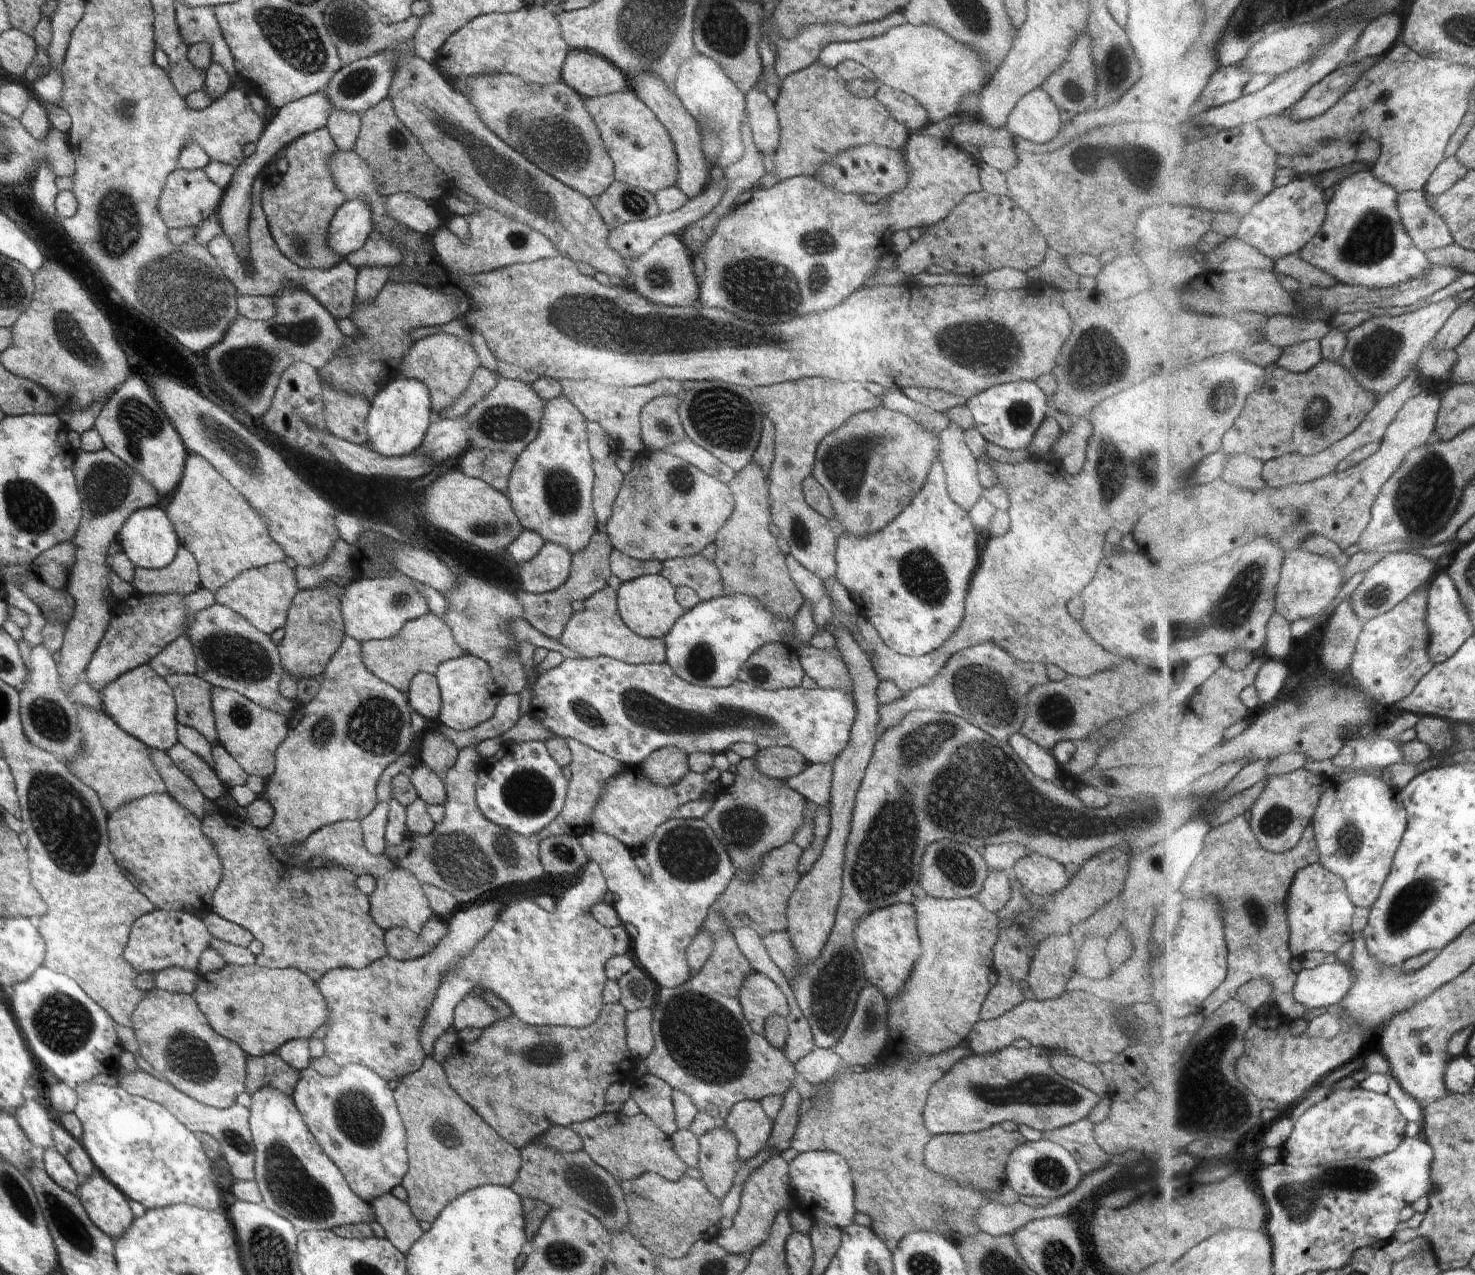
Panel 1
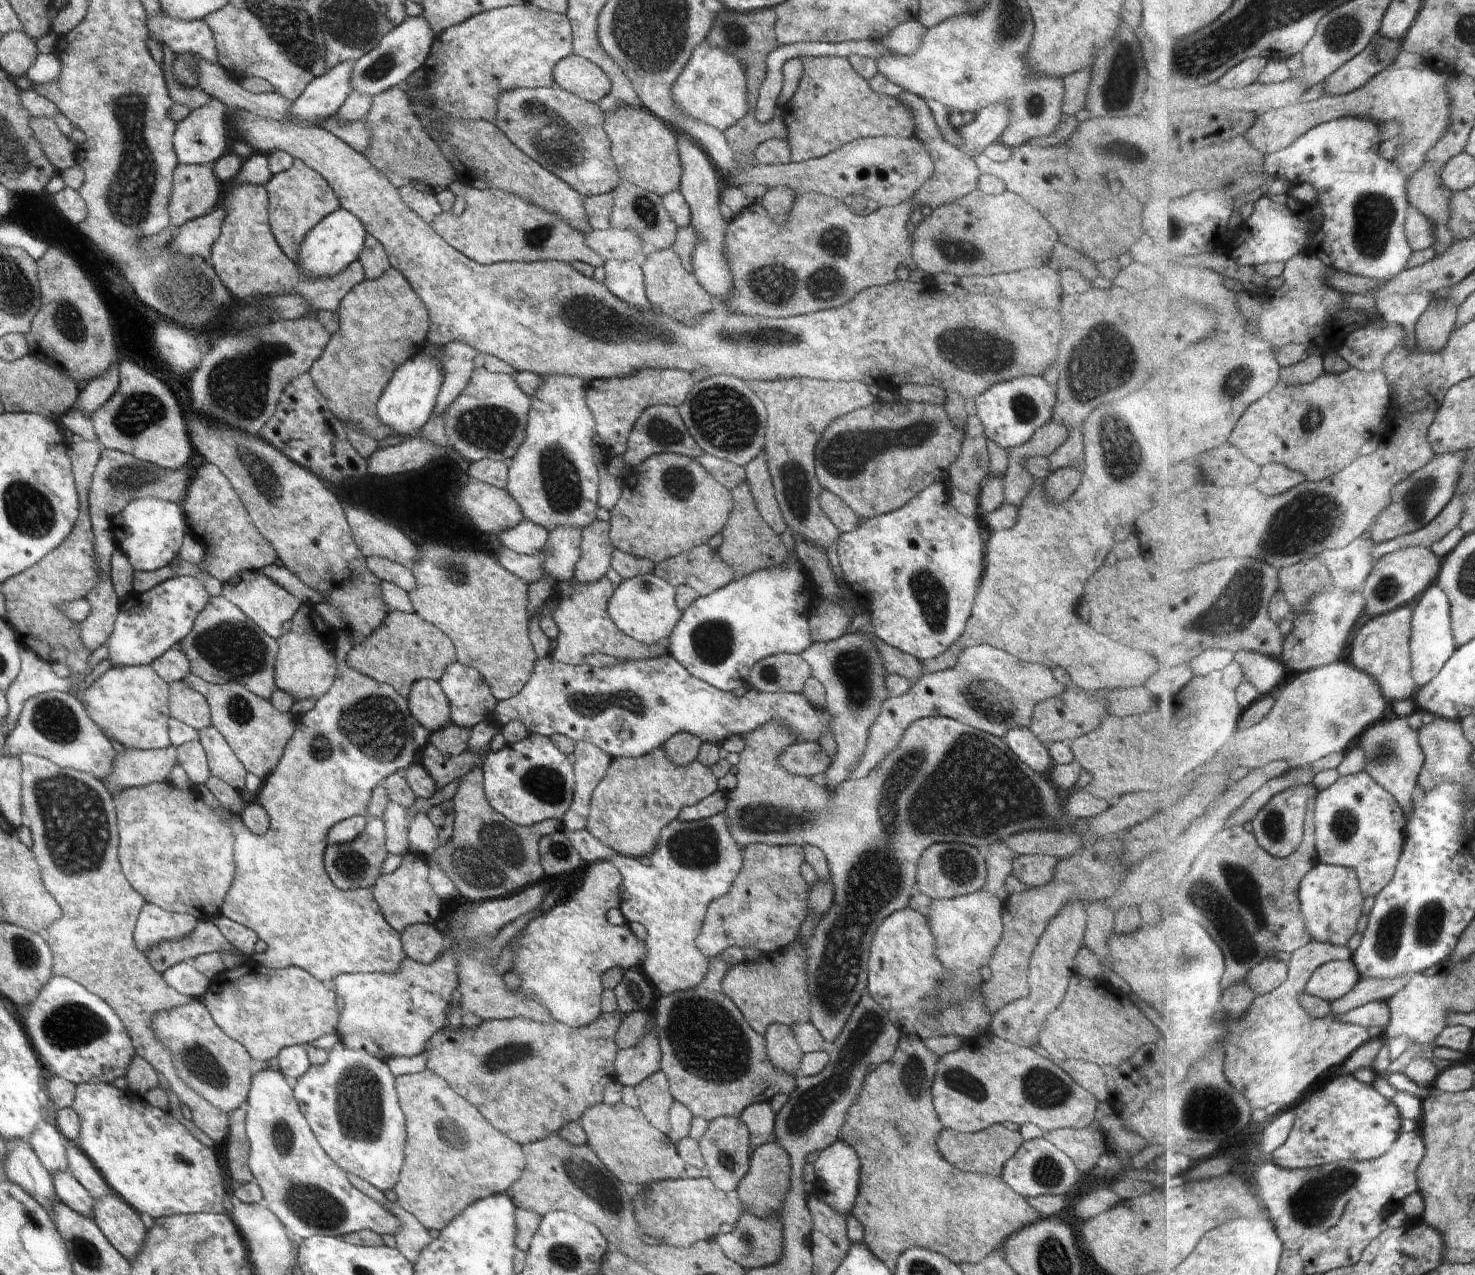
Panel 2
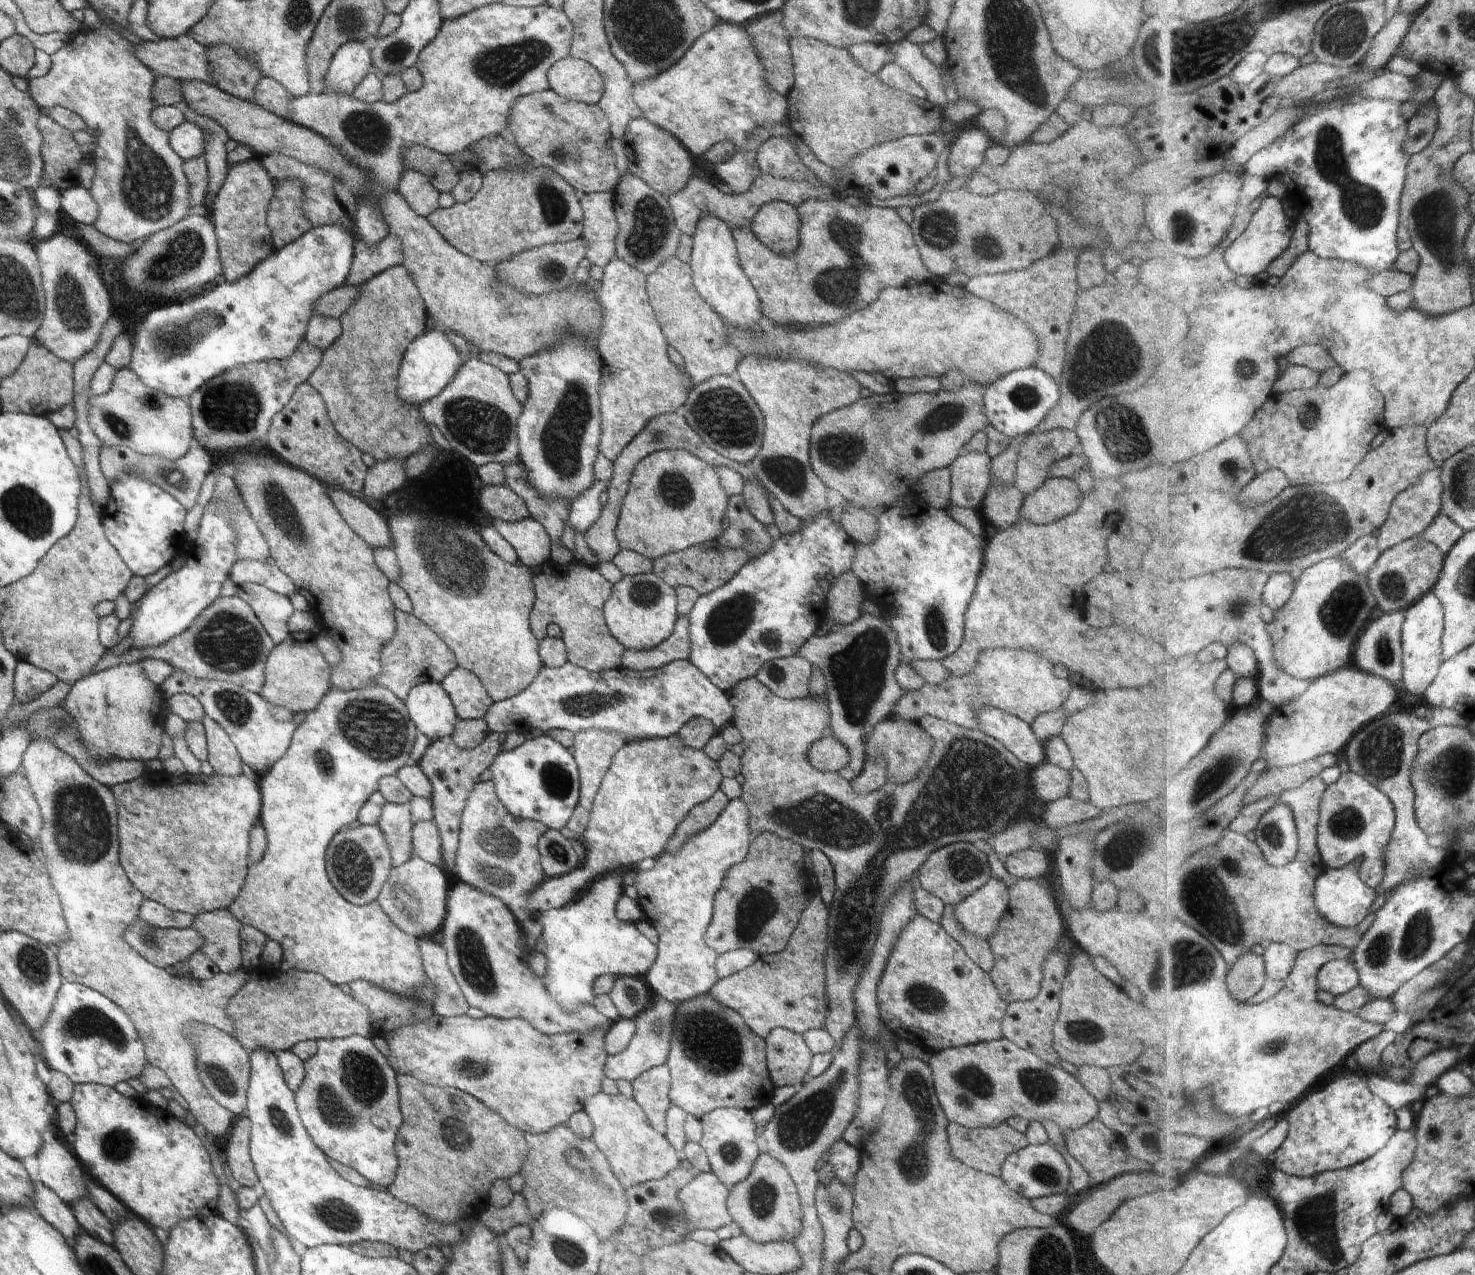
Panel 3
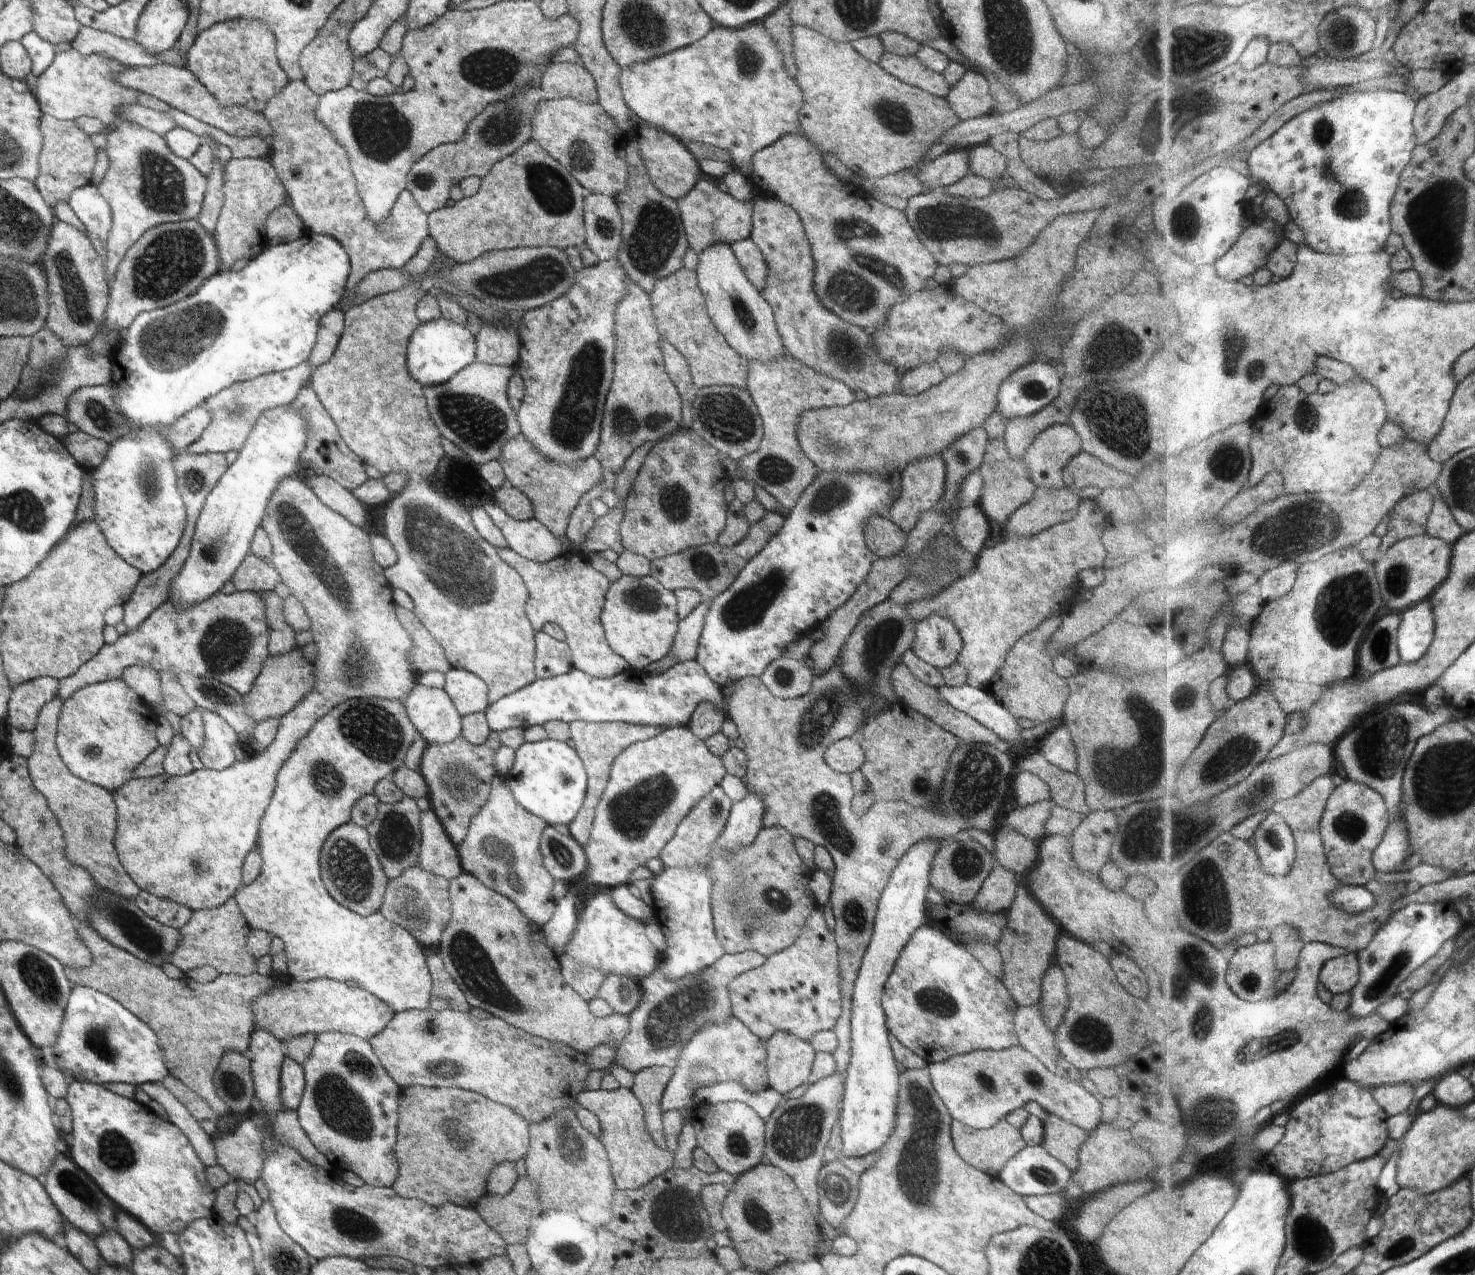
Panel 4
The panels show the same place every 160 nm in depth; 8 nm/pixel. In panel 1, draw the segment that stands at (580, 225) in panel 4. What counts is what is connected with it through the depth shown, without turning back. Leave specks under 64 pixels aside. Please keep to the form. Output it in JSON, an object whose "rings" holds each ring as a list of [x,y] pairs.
{"rings":[[[449,187],[448,191],[449,194],[459,198],[462,202],[482,208],[482,210],[476,209],[474,214],[465,217],[469,228],[467,243],[456,238],[455,234],[445,224],[442,224],[430,236],[430,242],[432,242],[435,252],[439,254],[445,265],[450,266],[450,269],[455,273],[485,273],[497,268],[503,269],[507,266],[528,264],[540,259],[562,256],[556,245],[553,245],[548,237],[540,234],[527,224],[515,221],[512,217],[504,216],[493,208],[481,205],[472,195],[456,187]]]}

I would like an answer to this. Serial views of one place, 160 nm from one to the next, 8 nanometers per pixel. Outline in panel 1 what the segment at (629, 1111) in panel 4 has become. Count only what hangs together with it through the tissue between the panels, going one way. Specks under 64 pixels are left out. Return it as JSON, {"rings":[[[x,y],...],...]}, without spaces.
{"rings":[[[604,1112],[569,1127],[581,1138],[586,1154],[617,1180],[631,1181],[644,1173],[656,1173],[677,1181],[685,1175],[687,1166],[676,1154],[671,1137],[642,1112],[633,1117]]]}

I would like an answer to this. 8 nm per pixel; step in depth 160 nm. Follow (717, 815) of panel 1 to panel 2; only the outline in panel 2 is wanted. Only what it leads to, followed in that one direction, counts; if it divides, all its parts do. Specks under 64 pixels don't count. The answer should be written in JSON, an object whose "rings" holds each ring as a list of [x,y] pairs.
{"rings":[[[926,717],[913,722],[900,739],[900,744],[874,770],[871,770],[863,779],[846,779],[839,784],[839,787],[832,790],[826,784],[815,783],[811,777],[793,775],[779,765],[779,756],[786,748],[795,743],[793,732],[790,729],[785,729],[780,721],[770,721],[741,737],[745,739],[745,747],[739,754],[740,761],[737,764],[738,772],[736,772],[737,785],[734,790],[725,794],[727,799],[724,814],[727,816],[728,830],[733,840],[737,842],[740,848],[756,843],[774,846],[798,845],[802,848],[813,846],[819,848],[827,858],[829,877],[833,884],[833,901],[829,911],[820,918],[813,936],[809,939],[800,940],[803,945],[807,946],[807,989],[811,996],[811,1023],[818,1029],[823,1040],[830,1044],[838,1038],[854,1007],[861,999],[862,990],[868,984],[868,961],[876,929],[887,916],[909,906],[909,898],[916,890],[917,864],[928,846],[932,846],[934,842],[966,843],[979,850],[985,850],[993,842],[1005,840],[1010,835],[1022,831],[1032,829],[1067,831],[1076,822],[1076,819],[1065,810],[1064,802],[1058,799],[1056,786],[1050,782],[1046,775],[1037,773],[1027,764],[1024,764],[1001,738],[976,730],[948,717]]]}

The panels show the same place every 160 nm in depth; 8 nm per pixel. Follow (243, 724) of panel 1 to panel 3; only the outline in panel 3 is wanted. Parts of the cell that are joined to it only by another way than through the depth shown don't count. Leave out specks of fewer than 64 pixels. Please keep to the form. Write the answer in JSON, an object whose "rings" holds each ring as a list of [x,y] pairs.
{"rings":[[[174,671],[161,684],[164,700],[176,693],[188,693],[201,702],[205,714],[214,719],[230,737],[240,758],[260,778],[280,760],[288,750],[295,728],[295,722],[282,722],[273,715],[272,706],[262,695],[253,693],[228,681],[208,681],[197,679],[182,671]]]}

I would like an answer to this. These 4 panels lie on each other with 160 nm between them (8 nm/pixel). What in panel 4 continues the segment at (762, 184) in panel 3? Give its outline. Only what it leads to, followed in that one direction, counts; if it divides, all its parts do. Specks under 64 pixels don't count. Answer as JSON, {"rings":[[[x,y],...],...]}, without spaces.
{"rings":[[[701,176],[690,193],[676,201],[689,247],[694,250],[696,255],[700,255],[705,252],[705,249],[717,243],[730,246],[740,240],[749,239],[753,202],[758,195],[760,195],[759,192],[755,190],[750,203],[739,202],[729,193],[722,192],[712,182],[708,182]]]}

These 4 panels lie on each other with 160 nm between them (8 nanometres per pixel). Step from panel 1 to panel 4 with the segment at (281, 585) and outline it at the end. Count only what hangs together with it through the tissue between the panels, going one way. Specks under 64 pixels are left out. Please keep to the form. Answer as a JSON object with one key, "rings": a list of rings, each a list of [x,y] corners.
{"rings":[[[275,591],[258,593],[264,602],[264,612],[269,631],[269,657],[287,654],[295,645],[295,631],[286,623],[283,608],[284,600]]]}

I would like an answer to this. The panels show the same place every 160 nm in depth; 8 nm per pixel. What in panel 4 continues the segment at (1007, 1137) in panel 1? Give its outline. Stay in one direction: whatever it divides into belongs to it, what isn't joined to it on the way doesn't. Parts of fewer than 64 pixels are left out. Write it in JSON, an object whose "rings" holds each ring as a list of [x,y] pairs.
{"rings":[[[1004,1118],[990,1129],[974,1129],[954,1119],[951,1123],[951,1138],[955,1152],[966,1164],[991,1176],[995,1176],[996,1172],[1000,1173],[1012,1156],[1027,1147],[1020,1132]]]}

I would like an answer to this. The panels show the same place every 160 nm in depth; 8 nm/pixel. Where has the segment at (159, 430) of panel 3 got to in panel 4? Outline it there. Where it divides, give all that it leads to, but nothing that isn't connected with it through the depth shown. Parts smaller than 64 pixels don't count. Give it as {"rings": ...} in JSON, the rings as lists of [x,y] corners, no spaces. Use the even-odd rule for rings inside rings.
{"rings":[[[109,386],[80,388],[67,401],[67,421],[75,424],[81,432],[111,445],[111,442],[129,435],[111,398]],[[206,406],[194,408],[179,417],[170,427],[161,427],[165,437],[180,453],[194,442],[197,442],[211,422],[211,415]]]}

